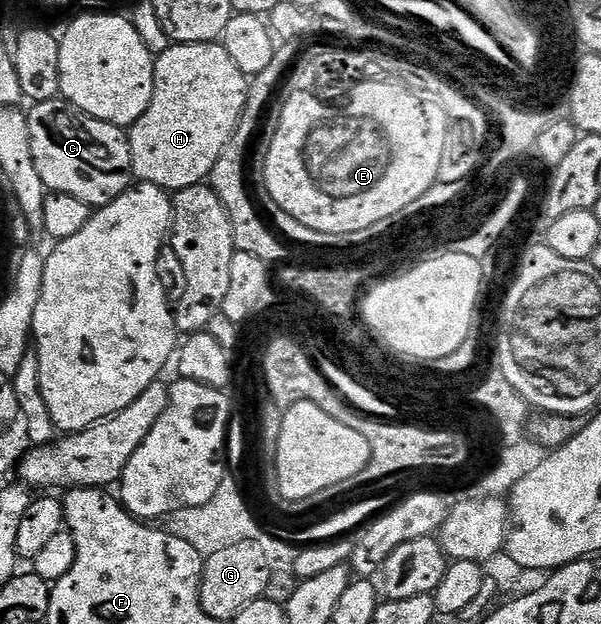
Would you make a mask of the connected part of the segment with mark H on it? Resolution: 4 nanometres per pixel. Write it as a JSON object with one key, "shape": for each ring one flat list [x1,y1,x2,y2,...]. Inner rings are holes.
{"shape":[[173,43,169,49,156,54,153,62,151,103,147,111,143,111,141,118,127,129,134,178,138,182,166,191,202,184,215,167,219,155,223,155,223,147,227,147,243,115,249,98,250,84,250,78,246,77,243,71,239,71,235,59,227,55,224,45,220,43]]}

